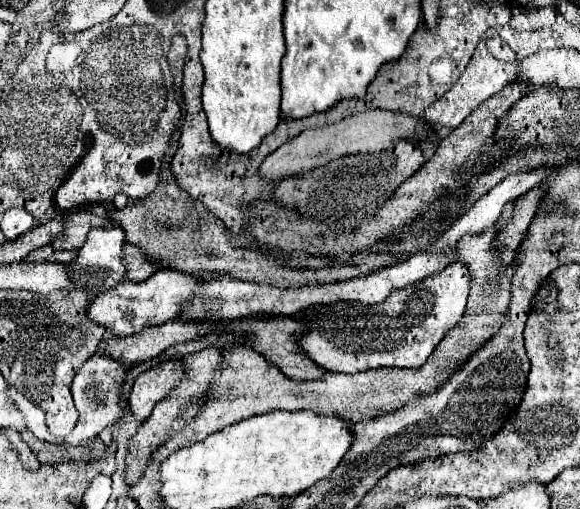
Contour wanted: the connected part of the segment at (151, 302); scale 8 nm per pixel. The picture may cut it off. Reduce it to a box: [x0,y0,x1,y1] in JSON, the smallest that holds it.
[88,269,200,337]

